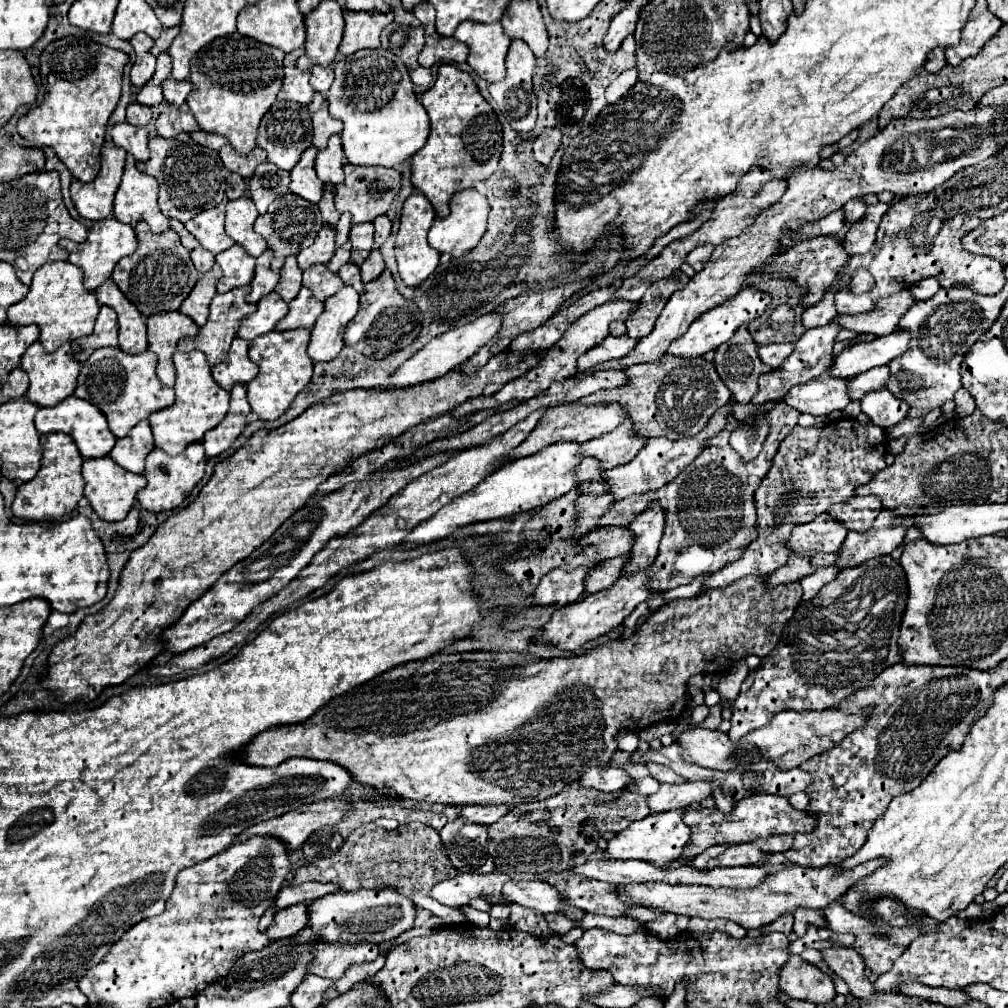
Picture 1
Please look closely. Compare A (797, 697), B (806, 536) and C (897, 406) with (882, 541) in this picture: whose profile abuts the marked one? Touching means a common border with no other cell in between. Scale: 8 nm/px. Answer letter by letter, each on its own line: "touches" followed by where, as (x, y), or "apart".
A: touches (864, 562)
B: touches (843, 543)
C: apart

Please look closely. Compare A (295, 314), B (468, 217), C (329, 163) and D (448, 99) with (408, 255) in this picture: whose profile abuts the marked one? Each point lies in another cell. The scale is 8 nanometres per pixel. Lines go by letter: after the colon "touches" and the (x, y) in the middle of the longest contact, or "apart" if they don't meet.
A: apart
B: touches (428, 240)
C: apart
D: touches (428, 200)

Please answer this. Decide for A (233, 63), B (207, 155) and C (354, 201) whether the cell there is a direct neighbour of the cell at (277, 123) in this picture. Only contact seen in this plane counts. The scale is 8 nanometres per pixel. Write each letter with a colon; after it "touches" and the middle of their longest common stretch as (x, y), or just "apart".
A: touches (265, 113)
B: apart
C: apart

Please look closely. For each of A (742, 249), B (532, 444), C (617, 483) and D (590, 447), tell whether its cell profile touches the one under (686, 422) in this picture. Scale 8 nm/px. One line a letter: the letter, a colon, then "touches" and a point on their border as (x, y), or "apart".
A: touches (645, 363)
B: touches (605, 405)
C: touches (693, 435)
D: touches (633, 431)

